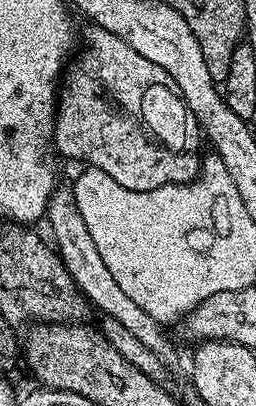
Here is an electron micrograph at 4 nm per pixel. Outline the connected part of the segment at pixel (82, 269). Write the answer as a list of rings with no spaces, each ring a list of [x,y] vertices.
[[[58,186],[53,189],[53,197],[50,198],[47,209],[48,220],[49,228],[53,231],[54,238],[57,239],[55,251],[67,266],[71,278],[75,278],[75,282],[89,300],[90,305],[94,309],[99,308],[98,311],[101,314],[115,318],[120,325],[124,325],[124,328],[128,329],[132,336],[139,338],[139,341],[143,342],[147,349],[153,350],[165,363],[173,366],[177,360],[177,352],[173,349],[168,334],[165,333],[168,331],[163,330],[162,325],[158,324],[155,318],[151,318],[151,314],[147,314],[147,310],[142,310],[137,303],[131,302],[131,298],[127,298],[127,294],[123,294],[119,282],[115,282],[111,270],[107,270],[107,266],[99,254],[99,249],[96,248],[95,242],[87,230],[87,222],[83,222],[83,214],[79,214],[79,206],[73,196],[72,187]]]

